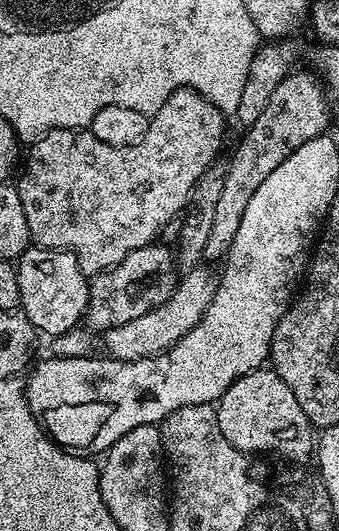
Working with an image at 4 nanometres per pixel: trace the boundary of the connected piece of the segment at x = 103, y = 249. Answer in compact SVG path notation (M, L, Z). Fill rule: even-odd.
M176 89L166 103L151 114L146 135L142 135L136 145L110 147L110 143L102 143L88 127L52 129L42 134L31 142L29 149L32 150L22 161L24 174L18 180L29 238L42 249L67 249L78 259L78 267L86 275L112 269L122 263L130 251L153 244L159 238L156 236L185 212L198 179L217 160L216 152L224 137L224 121L225 114L200 93Z

